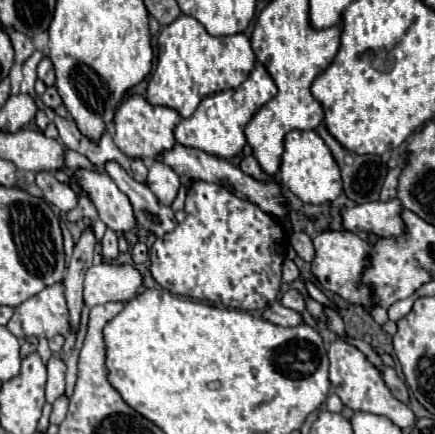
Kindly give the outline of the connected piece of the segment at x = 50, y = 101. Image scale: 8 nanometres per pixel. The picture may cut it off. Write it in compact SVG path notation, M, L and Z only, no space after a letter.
M55 86L47 88L47 90L45 90L45 94L41 96L41 100L43 100L43 104L45 104L47 108L51 108L51 110L55 110L55 108L61 104L61 98L59 98L59 94L57 94L57 88L55 88Z

